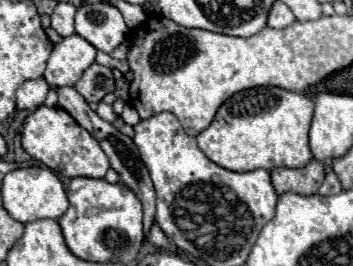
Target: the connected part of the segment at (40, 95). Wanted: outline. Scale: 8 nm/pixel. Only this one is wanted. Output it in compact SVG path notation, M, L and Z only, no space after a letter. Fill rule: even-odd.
M45 79L25 81L17 89L17 109L35 111L37 107L43 105L43 101L47 97L47 91L49 91L49 85L45 83Z

